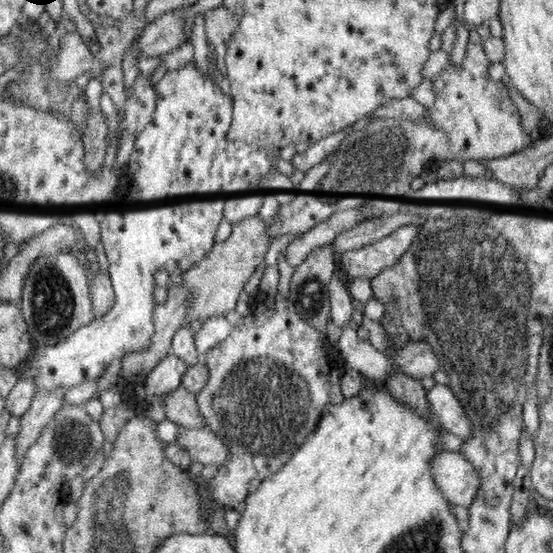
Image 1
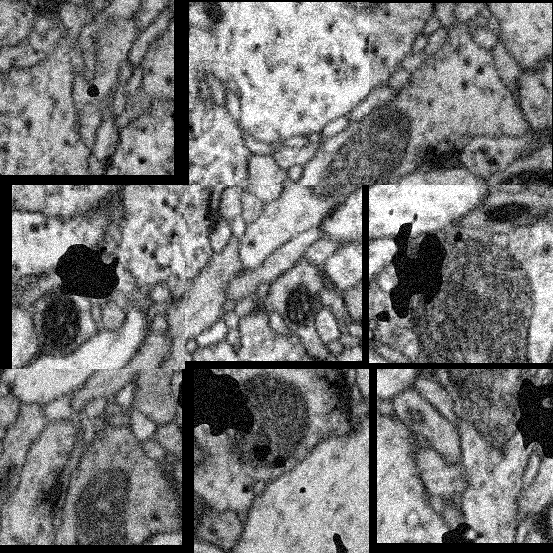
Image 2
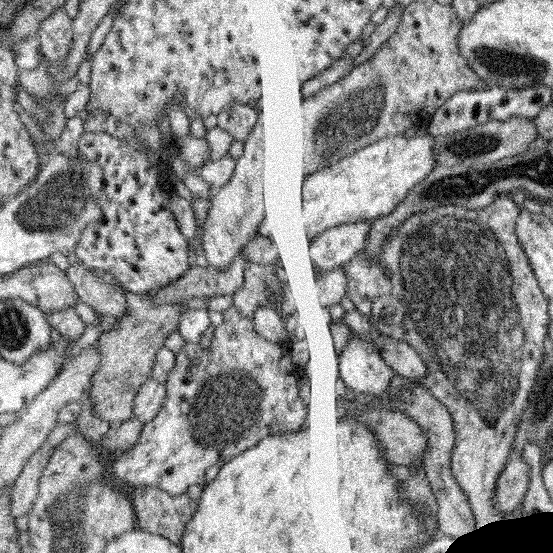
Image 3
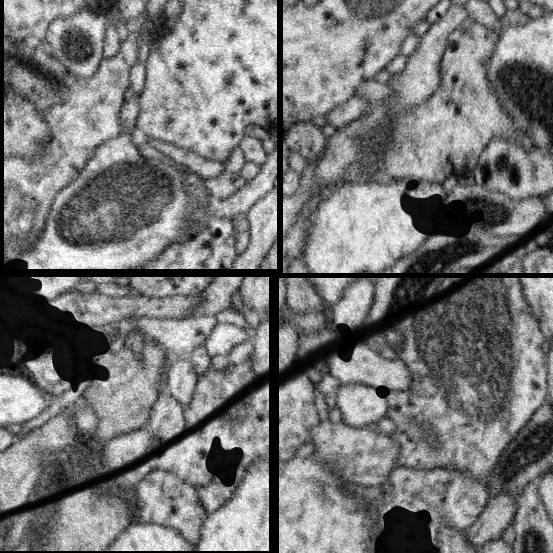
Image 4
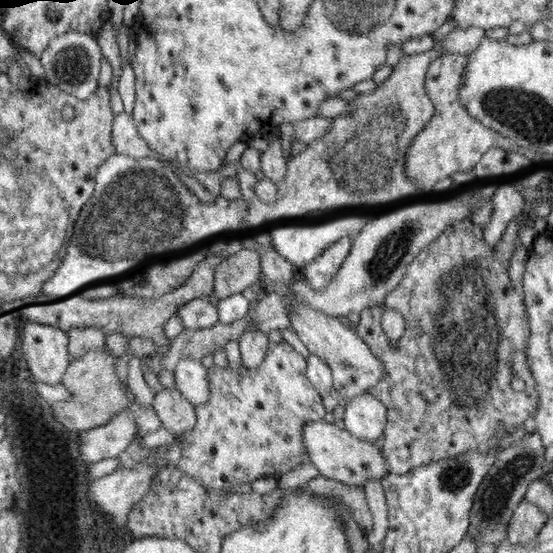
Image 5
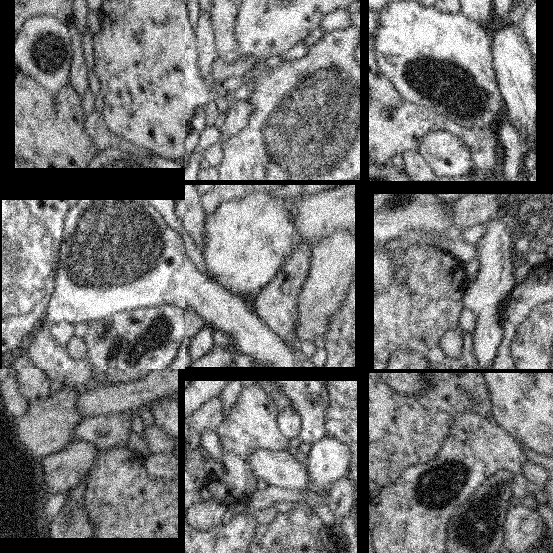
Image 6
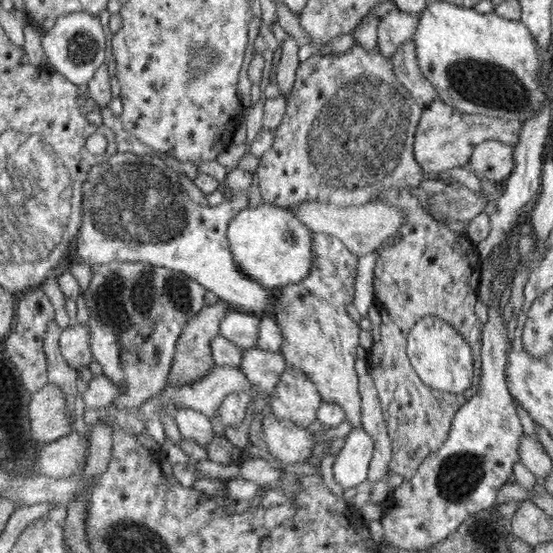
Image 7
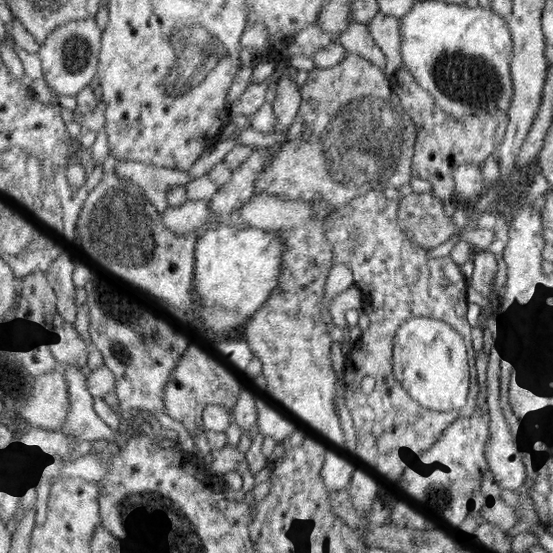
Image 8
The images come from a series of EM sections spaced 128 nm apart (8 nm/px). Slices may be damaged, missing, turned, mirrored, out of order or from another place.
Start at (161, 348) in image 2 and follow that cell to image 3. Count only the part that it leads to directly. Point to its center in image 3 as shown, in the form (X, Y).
(19, 441)

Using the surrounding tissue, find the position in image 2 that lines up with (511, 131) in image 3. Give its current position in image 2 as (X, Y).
(541, 175)

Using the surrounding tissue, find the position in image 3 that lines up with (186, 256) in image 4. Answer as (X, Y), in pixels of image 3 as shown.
(134, 247)

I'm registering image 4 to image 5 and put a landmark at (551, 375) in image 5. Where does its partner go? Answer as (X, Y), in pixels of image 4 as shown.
(549, 371)

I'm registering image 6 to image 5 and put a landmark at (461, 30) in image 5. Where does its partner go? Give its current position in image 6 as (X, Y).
(390, 2)

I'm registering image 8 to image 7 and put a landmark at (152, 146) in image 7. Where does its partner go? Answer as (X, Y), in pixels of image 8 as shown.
(136, 157)

